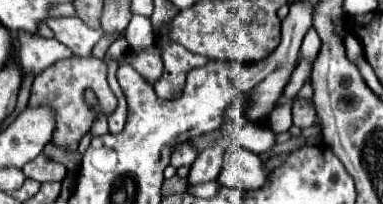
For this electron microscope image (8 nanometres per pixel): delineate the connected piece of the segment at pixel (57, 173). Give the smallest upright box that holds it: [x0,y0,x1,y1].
[23,154,67,182]

